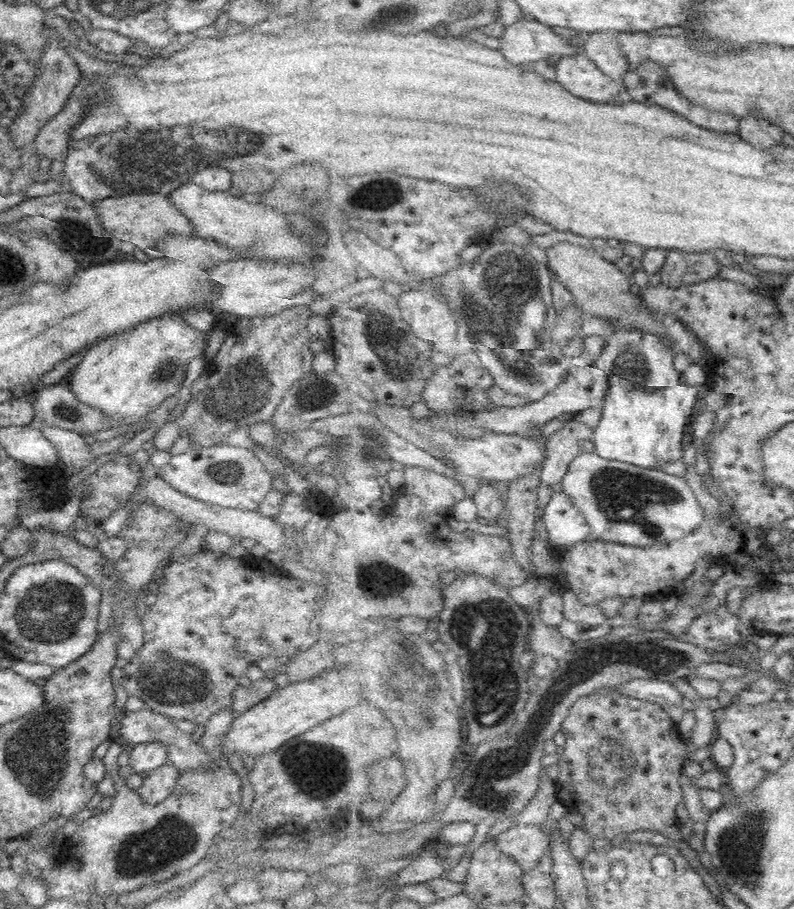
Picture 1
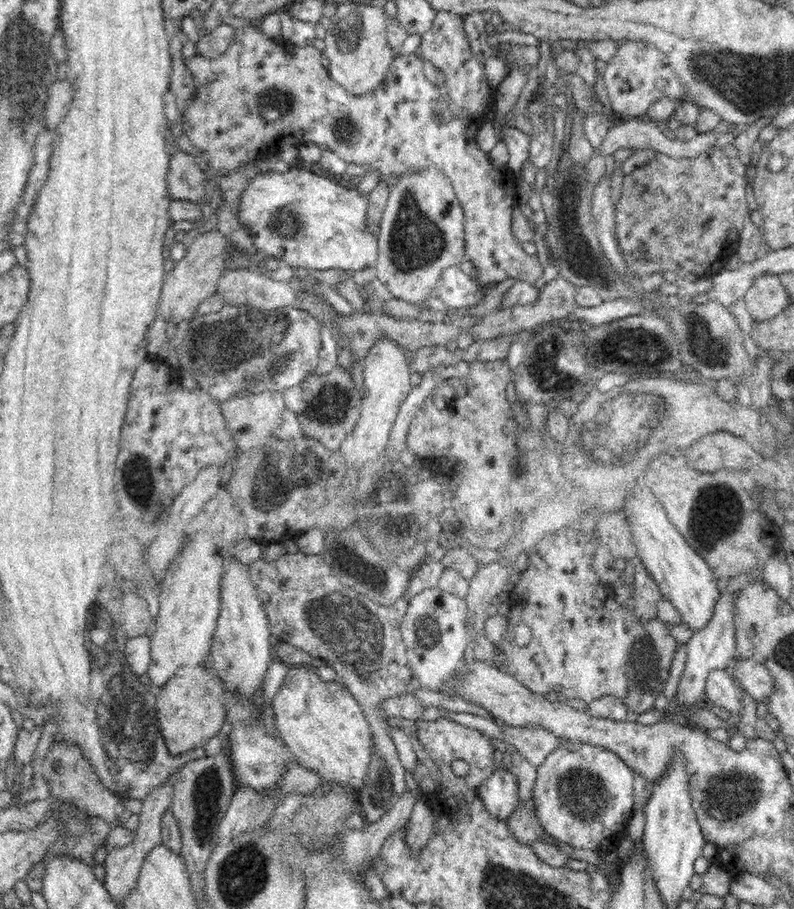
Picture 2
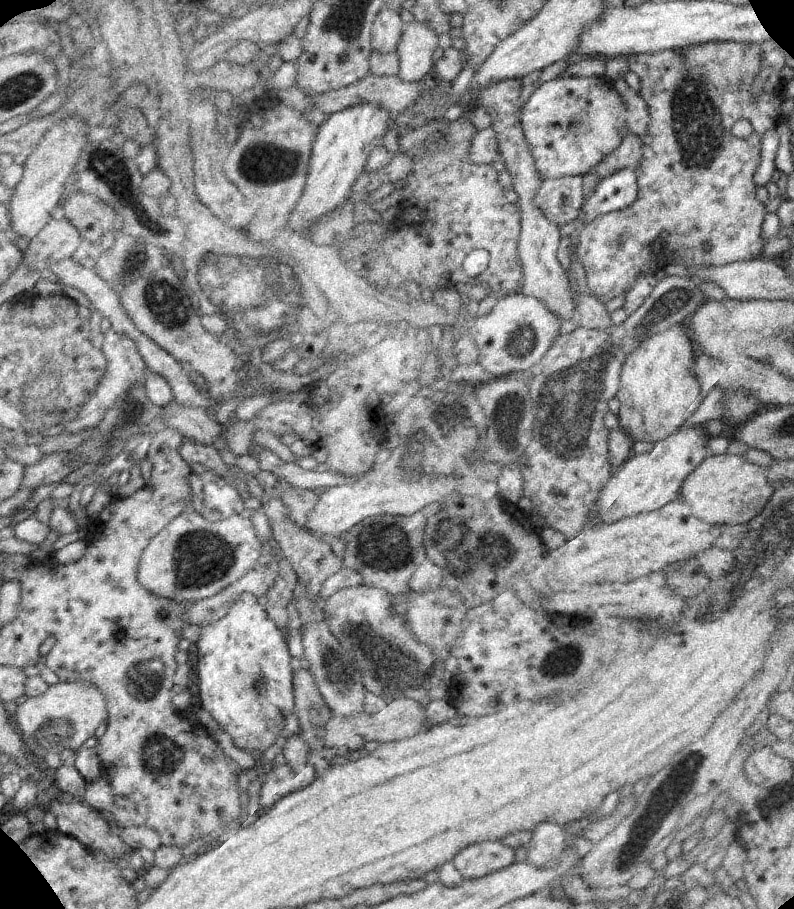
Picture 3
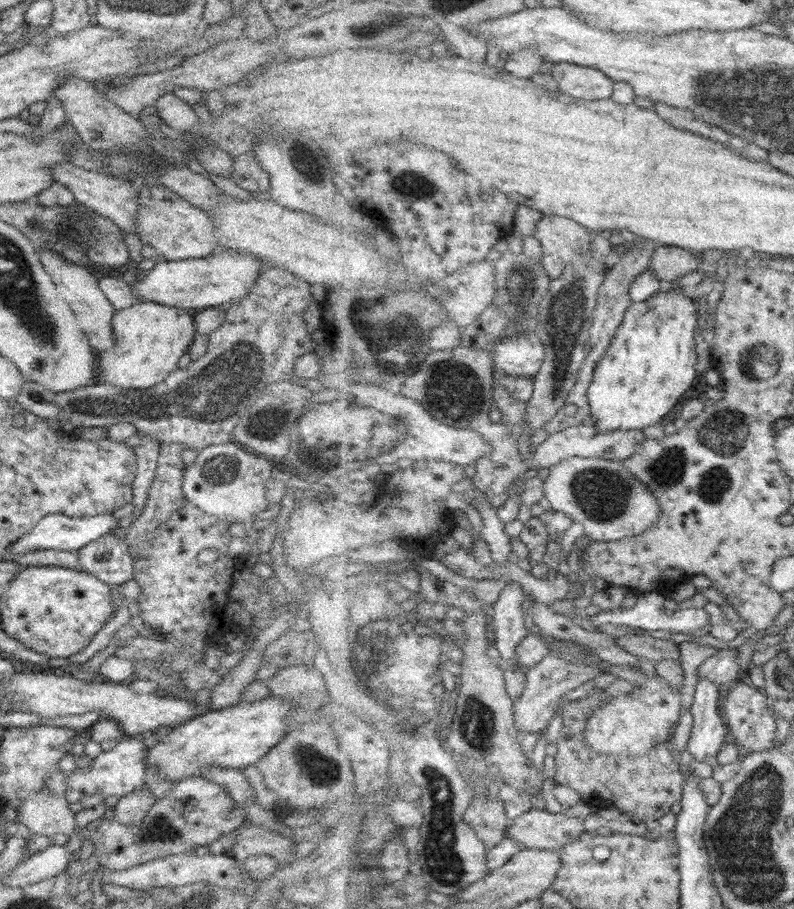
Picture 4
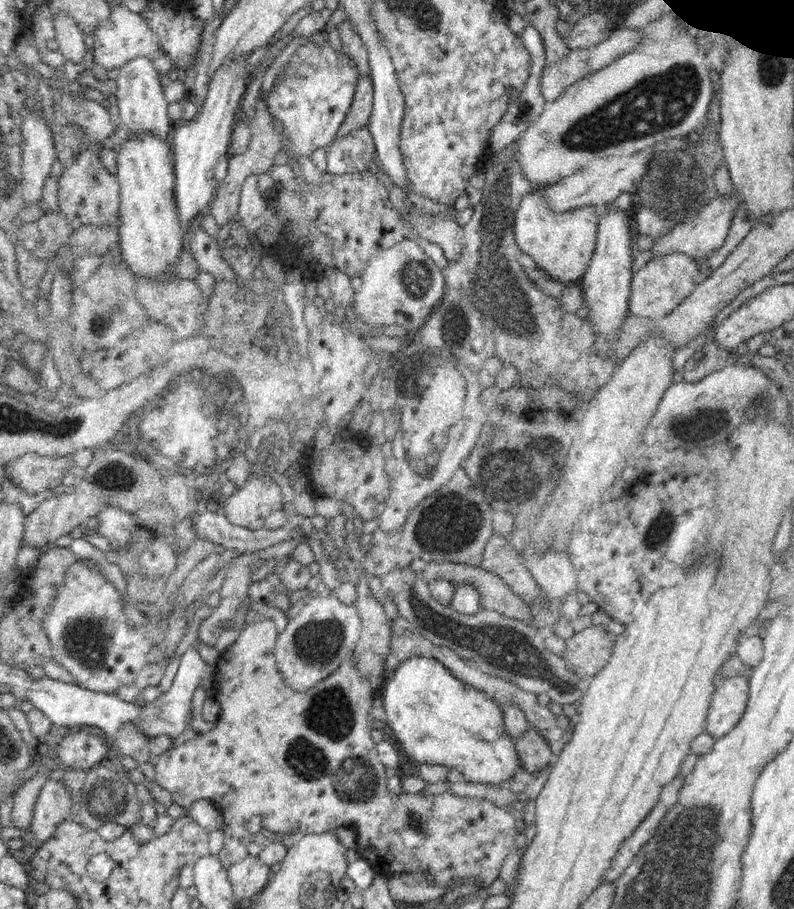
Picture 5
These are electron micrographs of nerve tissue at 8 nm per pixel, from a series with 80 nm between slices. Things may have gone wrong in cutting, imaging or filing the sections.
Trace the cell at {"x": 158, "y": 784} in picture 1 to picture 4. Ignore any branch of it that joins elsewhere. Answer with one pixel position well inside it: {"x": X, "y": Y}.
{"x": 131, "y": 809}

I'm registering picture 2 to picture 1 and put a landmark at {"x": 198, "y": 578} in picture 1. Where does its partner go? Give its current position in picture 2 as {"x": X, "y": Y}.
{"x": 536, "y": 652}

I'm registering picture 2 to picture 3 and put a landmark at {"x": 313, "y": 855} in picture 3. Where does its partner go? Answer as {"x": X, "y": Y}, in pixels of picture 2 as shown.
{"x": 102, "y": 159}

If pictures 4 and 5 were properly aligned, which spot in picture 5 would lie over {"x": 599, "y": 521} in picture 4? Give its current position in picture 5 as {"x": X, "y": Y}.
{"x": 292, "y": 639}

